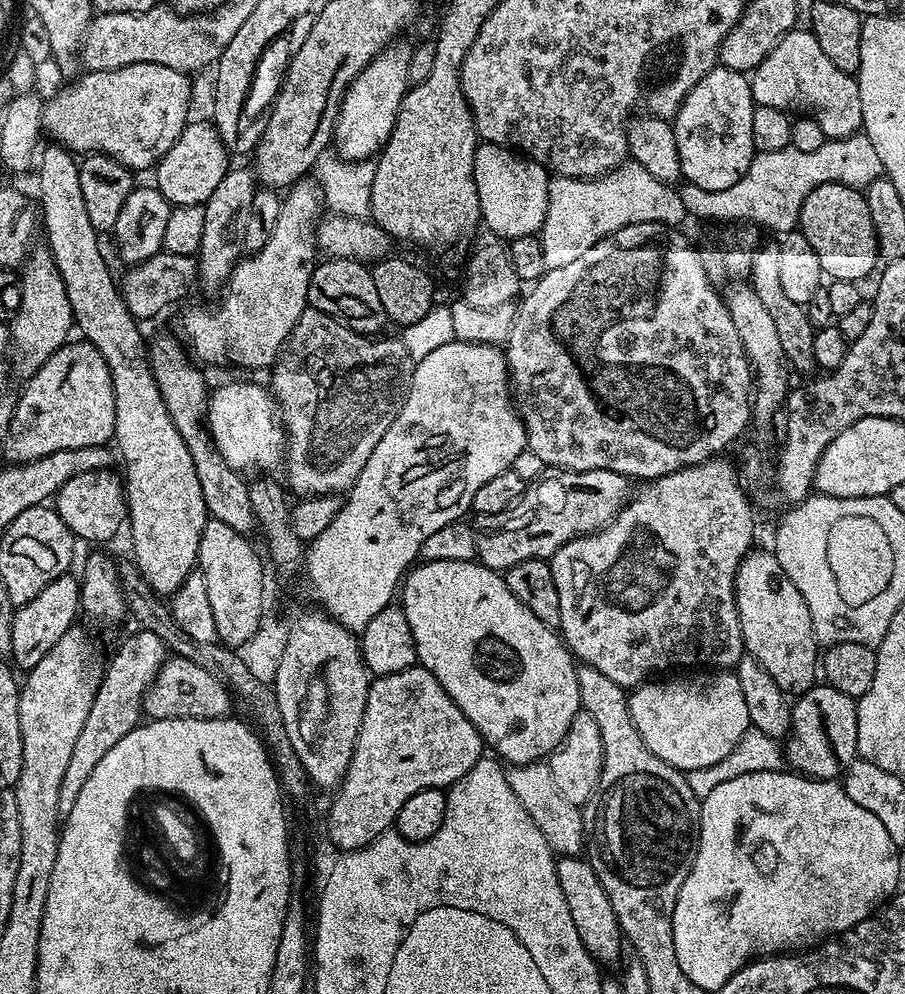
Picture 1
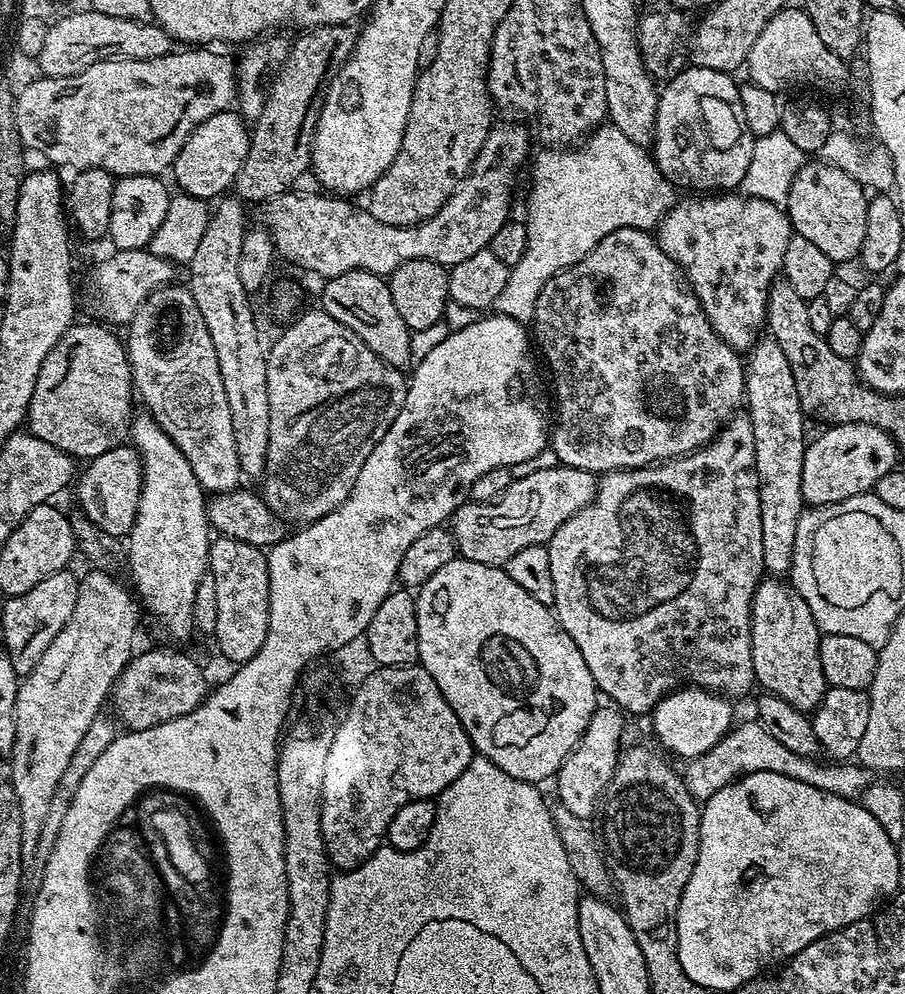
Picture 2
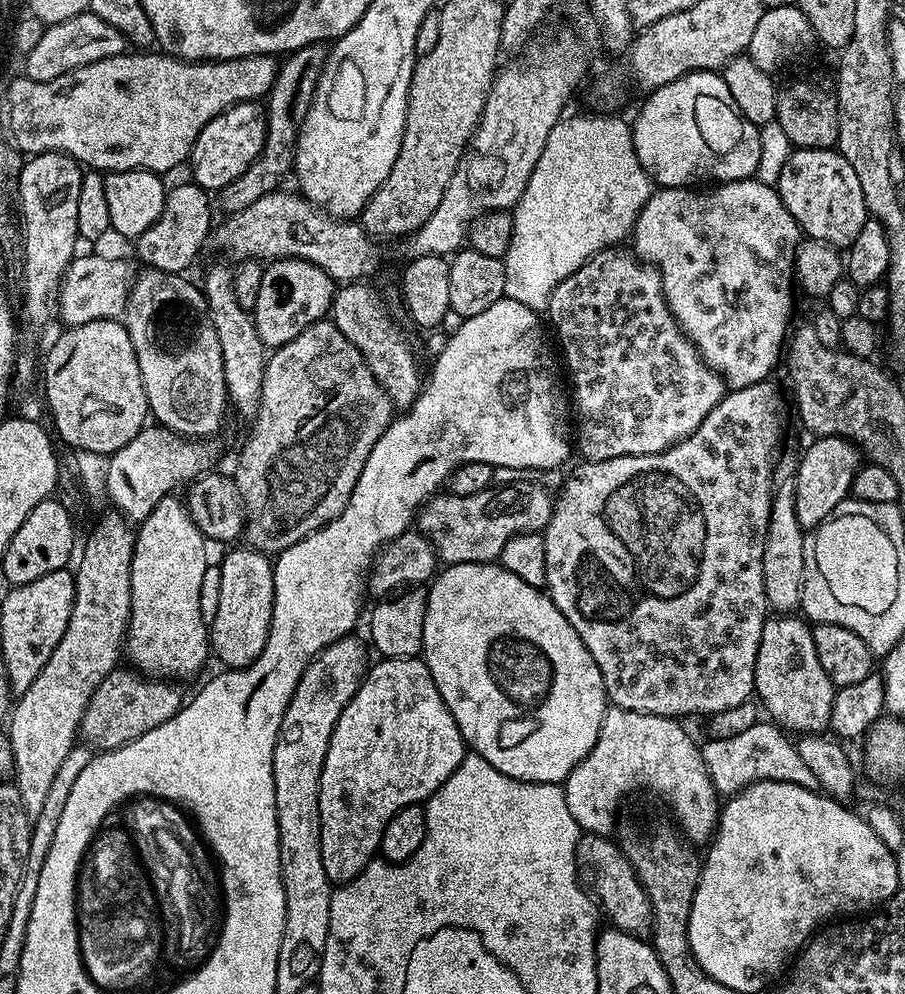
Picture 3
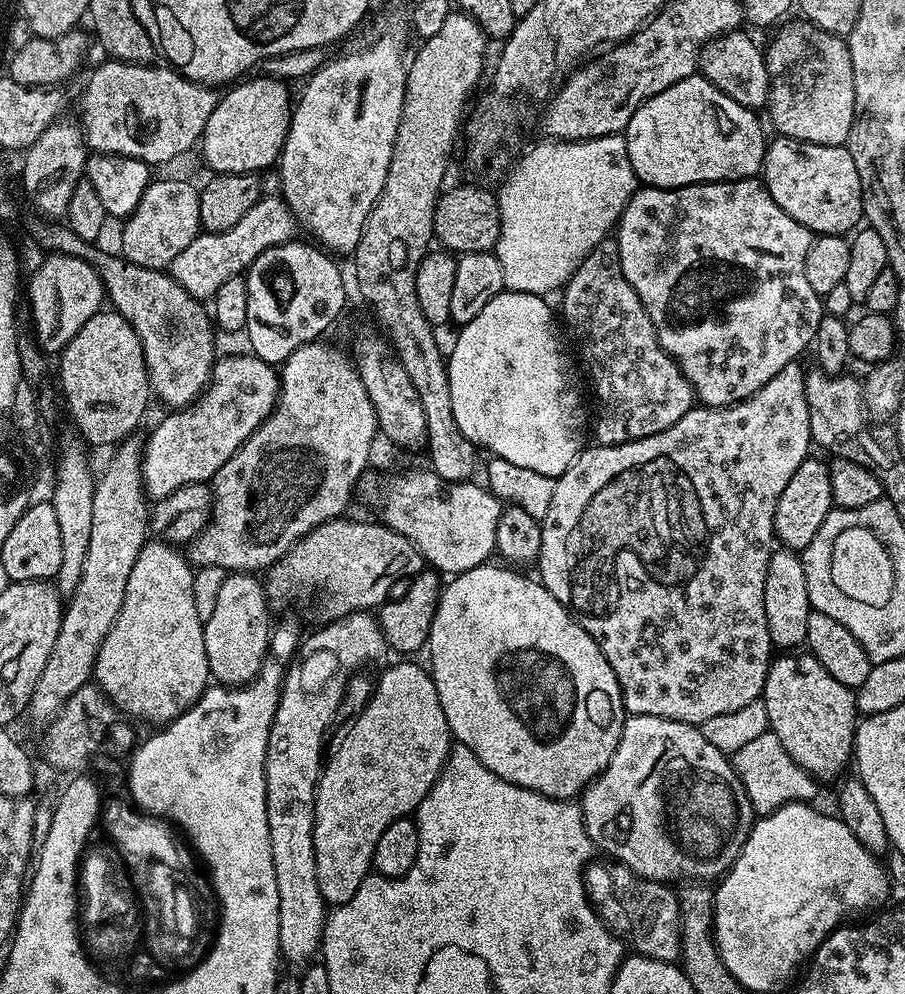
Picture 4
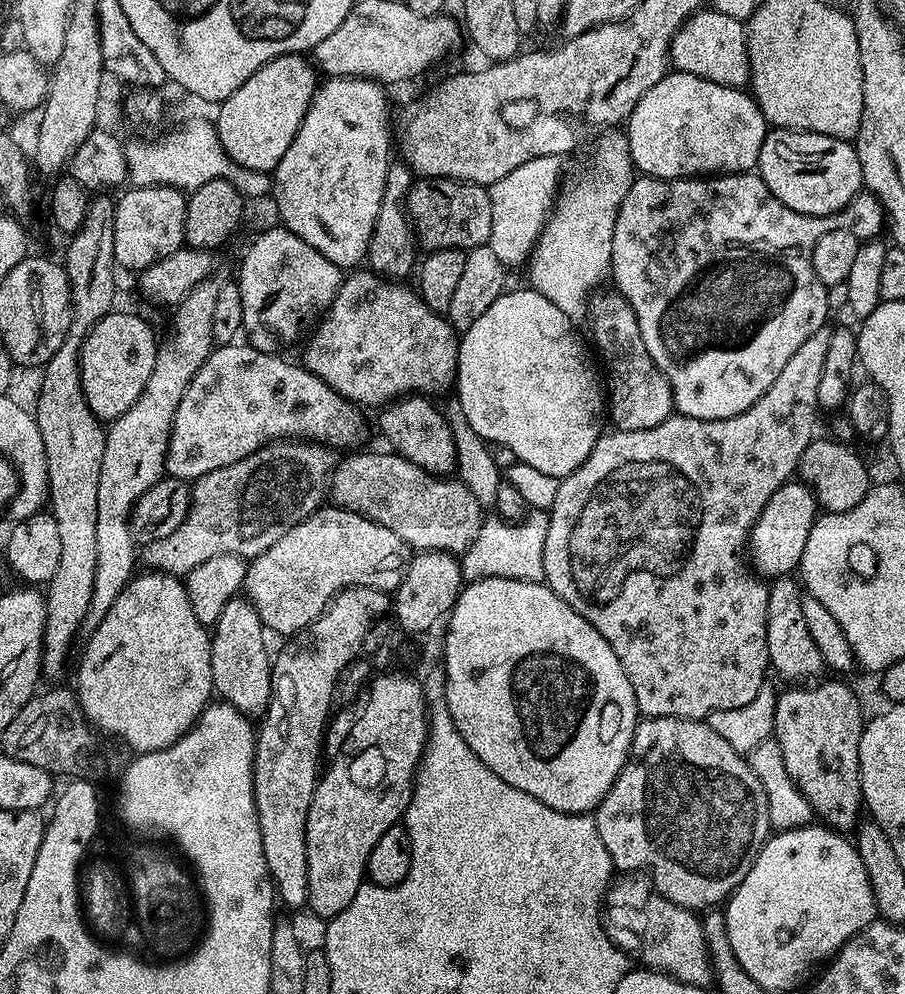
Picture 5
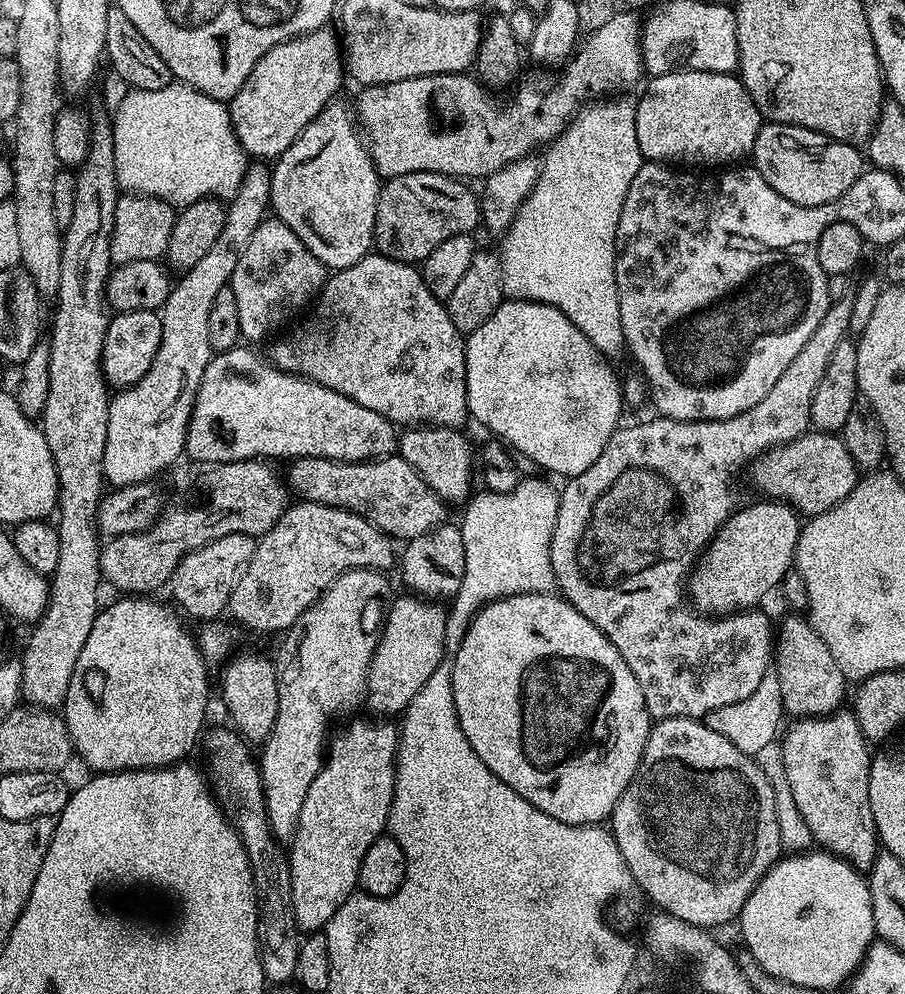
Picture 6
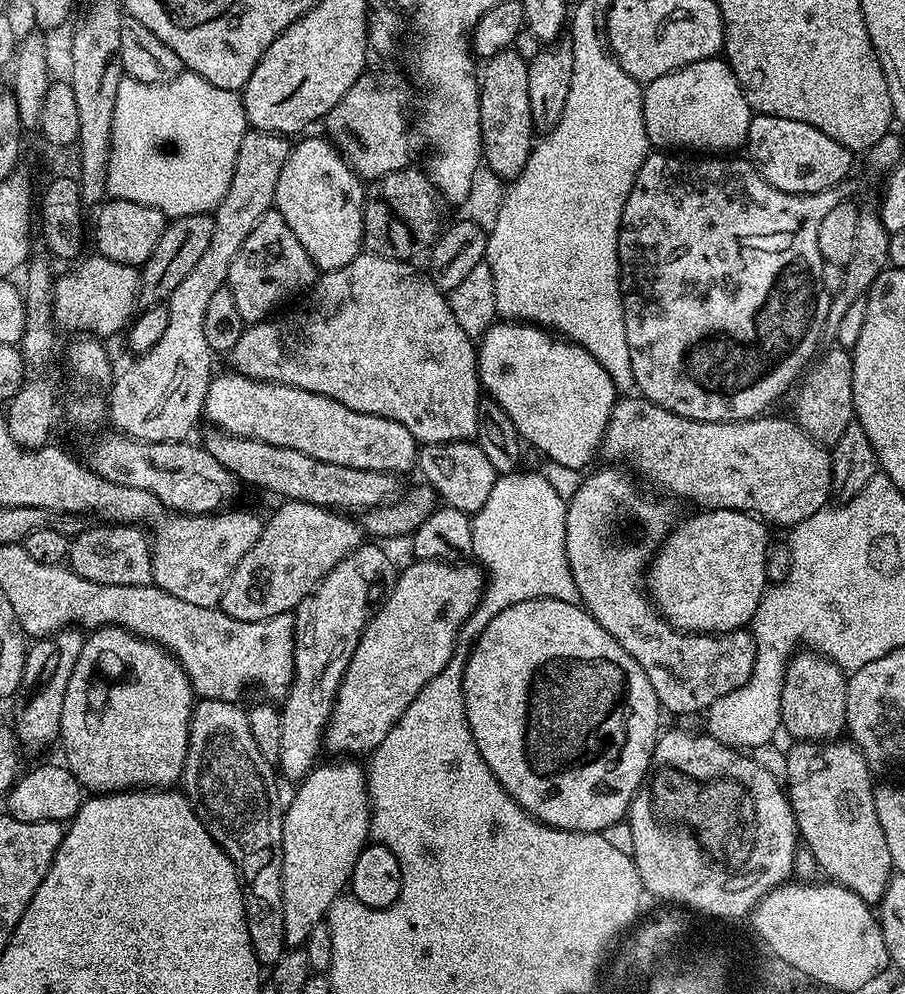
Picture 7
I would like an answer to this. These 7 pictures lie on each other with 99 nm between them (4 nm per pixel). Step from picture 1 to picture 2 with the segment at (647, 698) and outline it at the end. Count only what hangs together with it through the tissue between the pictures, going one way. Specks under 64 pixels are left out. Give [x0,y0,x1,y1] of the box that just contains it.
[650,686,733,758]

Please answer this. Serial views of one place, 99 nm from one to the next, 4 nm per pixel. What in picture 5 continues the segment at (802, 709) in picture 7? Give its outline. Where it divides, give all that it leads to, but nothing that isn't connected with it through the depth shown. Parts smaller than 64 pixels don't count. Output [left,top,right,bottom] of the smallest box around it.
[768,575,825,682]

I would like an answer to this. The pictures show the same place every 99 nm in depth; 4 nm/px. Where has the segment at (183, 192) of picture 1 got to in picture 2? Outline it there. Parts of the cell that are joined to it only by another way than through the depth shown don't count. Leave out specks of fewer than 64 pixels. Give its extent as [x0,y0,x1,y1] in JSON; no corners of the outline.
[170,110,250,202]

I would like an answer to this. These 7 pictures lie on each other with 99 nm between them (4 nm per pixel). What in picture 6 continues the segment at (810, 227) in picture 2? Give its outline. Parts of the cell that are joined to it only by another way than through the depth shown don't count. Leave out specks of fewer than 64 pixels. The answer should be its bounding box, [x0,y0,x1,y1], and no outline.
[750,122,866,206]

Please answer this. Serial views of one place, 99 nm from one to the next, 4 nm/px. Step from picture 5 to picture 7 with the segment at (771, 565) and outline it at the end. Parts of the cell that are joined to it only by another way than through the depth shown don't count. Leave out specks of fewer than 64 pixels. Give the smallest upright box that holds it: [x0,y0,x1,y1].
[646,508,770,634]

